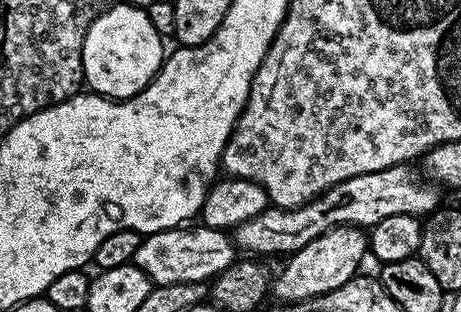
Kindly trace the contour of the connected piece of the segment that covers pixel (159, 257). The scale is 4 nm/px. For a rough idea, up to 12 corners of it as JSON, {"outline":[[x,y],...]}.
{"outline":[[181,225],[141,238],[153,284],[205,283],[237,262],[228,231]]}

